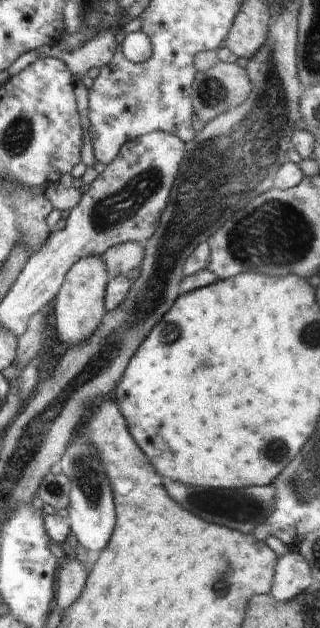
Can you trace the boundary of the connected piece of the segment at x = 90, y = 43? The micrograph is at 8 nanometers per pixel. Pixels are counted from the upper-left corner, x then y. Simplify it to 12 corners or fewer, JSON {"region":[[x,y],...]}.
{"region":[[102,28],[73,52],[42,45],[40,59],[62,60],[74,77],[104,67],[115,35]]}

